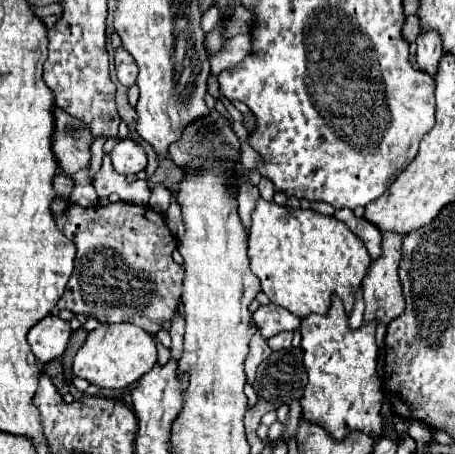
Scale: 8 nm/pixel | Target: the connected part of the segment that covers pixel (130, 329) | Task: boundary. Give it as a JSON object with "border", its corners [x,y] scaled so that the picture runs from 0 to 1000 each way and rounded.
{"border":[[[295,714],[215,718],[211,727],[193,731],[185,762],[171,771],[163,789],[163,828],[176,828],[220,855],[268,859],[281,846],[308,837],[321,819],[330,819],[343,797],[347,797],[343,753],[303,718]]]}

